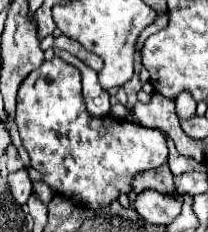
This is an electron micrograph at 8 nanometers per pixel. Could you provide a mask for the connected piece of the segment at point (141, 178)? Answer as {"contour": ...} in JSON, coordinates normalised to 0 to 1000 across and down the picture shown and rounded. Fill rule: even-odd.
{"contour":[[[774,711],[774,720],[726,728],[707,746],[668,746],[639,772],[639,823],[649,832],[688,832],[697,815],[736,815],[736,823],[764,823],[764,832],[851,841],[841,763],[832,763],[813,711]]]}

